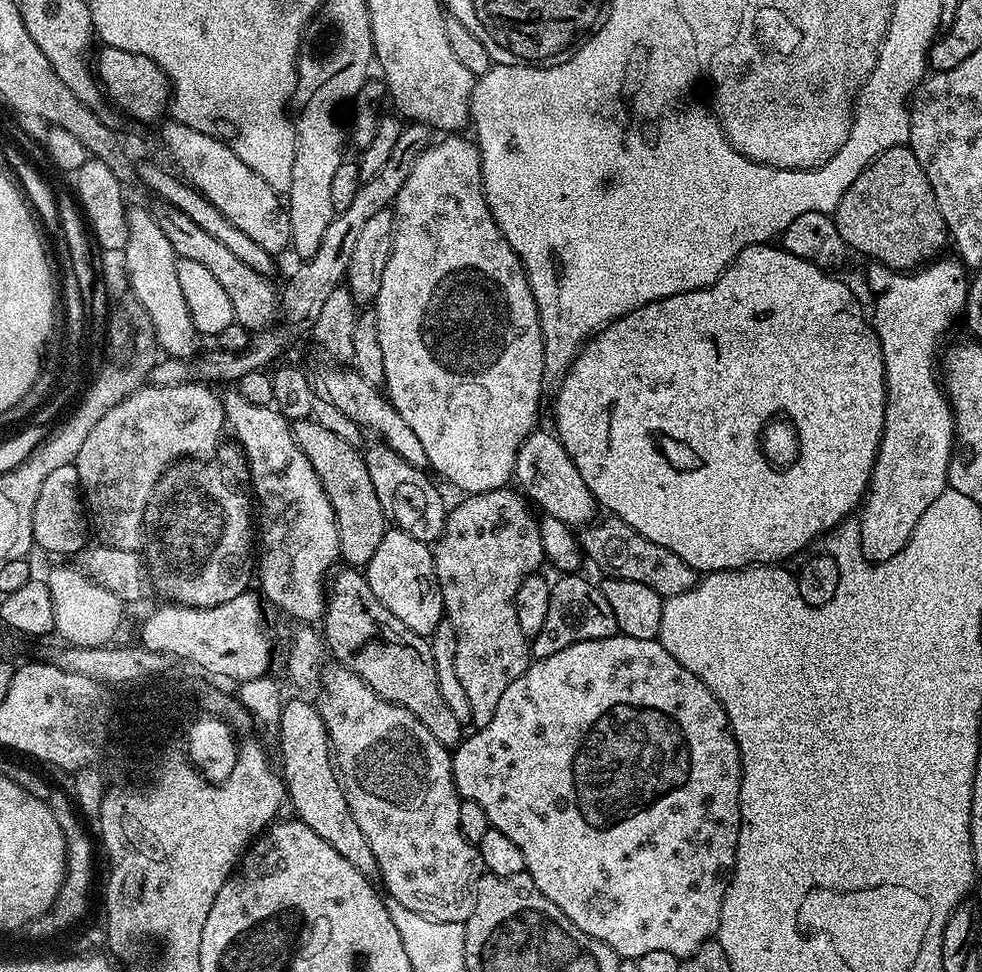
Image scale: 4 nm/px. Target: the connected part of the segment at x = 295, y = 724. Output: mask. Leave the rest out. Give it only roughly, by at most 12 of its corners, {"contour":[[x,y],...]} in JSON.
{"contour":[[315,703],[281,707],[282,779],[295,819],[363,876],[374,850],[336,774]]}

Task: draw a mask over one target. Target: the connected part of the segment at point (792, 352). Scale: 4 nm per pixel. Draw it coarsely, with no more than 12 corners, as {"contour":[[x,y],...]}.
{"contour":[[755,244],[556,392],[605,513],[697,574],[861,507],[884,355]]}

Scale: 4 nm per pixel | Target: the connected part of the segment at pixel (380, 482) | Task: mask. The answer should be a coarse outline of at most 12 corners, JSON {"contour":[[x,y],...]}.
{"contour":[[363,449],[385,521],[435,545],[449,514],[425,469]]}

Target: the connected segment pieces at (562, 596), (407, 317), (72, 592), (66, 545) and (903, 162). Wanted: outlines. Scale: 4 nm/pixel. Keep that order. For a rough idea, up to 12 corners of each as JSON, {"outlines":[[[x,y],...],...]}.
{"outlines":[[[580,574],[551,585],[535,659],[617,635],[614,610]],[[480,150],[414,162],[375,298],[431,471],[505,487],[546,377]],[[75,566],[47,573],[55,635],[111,645],[125,605]],[[75,464],[58,466],[34,502],[34,544],[75,557],[90,524]],[[907,146],[854,178],[834,219],[853,253],[898,272],[950,244]]]}

